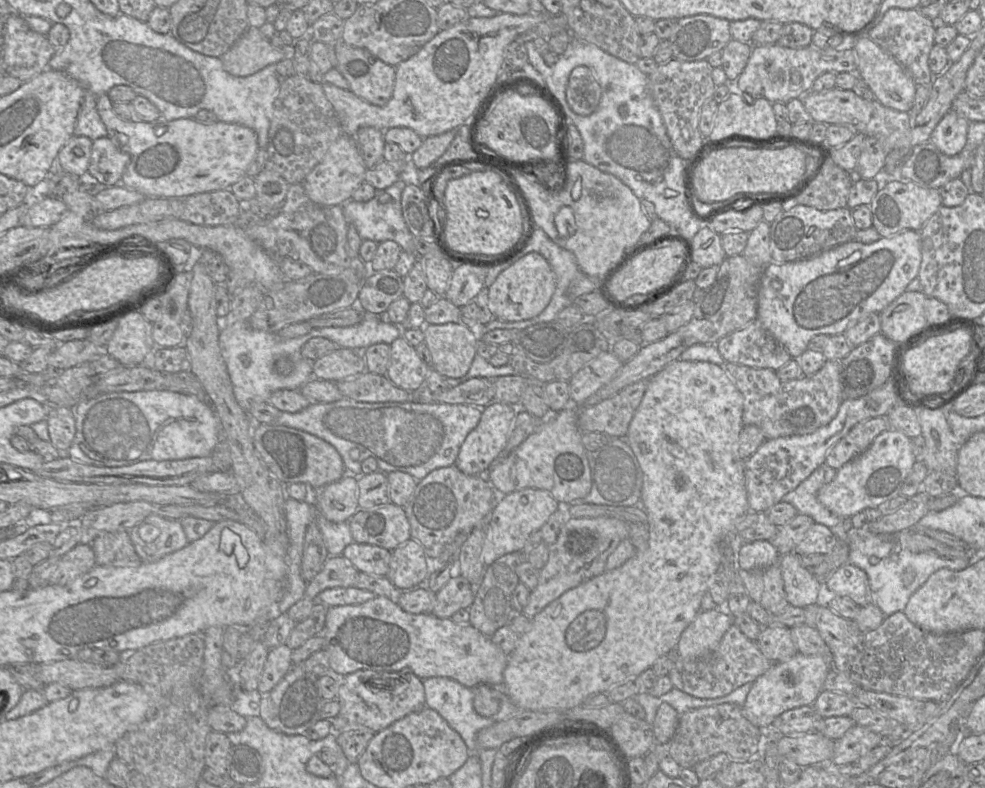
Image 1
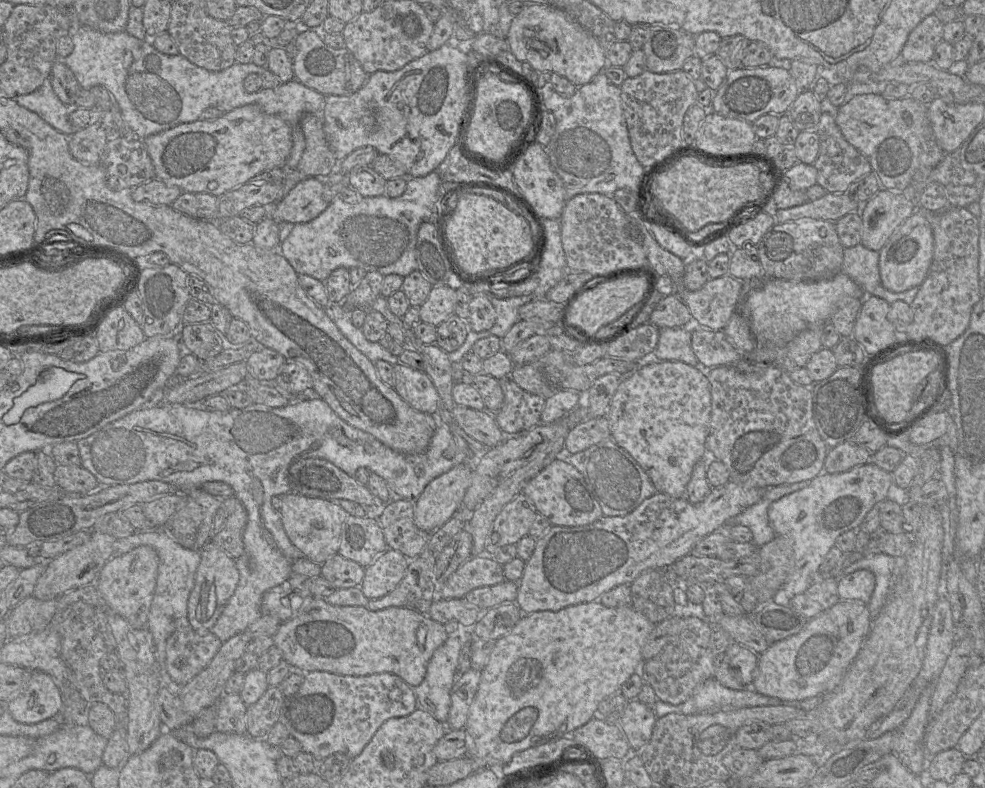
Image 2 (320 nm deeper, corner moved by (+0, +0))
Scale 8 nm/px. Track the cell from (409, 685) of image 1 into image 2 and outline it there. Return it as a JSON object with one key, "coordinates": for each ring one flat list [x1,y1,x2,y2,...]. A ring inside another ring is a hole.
{"coordinates":[[309,671,304,673,299,690,292,695,285,696,279,721,285,725,289,734,301,744,302,751,310,753,317,762,321,762,336,752,344,753,351,759,356,757,385,721,390,718,408,716,417,708,414,688,394,674,343,676,324,671]]}

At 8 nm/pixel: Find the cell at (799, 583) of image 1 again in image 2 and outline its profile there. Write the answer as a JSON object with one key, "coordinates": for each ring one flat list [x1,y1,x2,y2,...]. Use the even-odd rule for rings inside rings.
{"coordinates":[[867,462,846,472,829,474,822,472,801,490,788,494,773,502,768,508,768,518,776,536,786,538,793,553,793,568,779,589,782,599,791,600,804,593,818,578,819,568,827,553,835,546,836,539,847,531,857,528,873,506,885,500,894,483,892,473]]}

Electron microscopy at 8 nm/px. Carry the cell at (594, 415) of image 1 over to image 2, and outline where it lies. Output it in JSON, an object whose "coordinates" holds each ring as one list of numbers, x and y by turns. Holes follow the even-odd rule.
{"coordinates":[[601,416,584,420,573,427,565,439,565,447,575,454,608,438,611,438,609,422,606,416]]}

